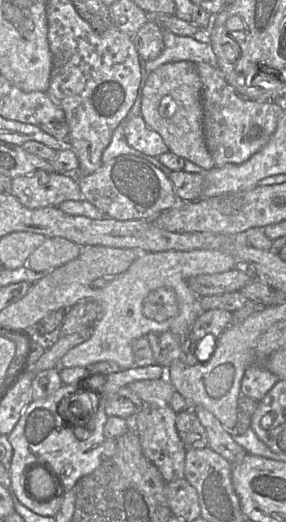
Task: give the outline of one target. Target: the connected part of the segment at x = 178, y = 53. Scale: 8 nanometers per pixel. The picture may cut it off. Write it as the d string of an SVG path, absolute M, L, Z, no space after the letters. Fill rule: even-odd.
M163 31L164 48L160 55L145 62L148 73L170 62L191 61L215 65L215 56L206 38L199 35L180 36L171 31Z

